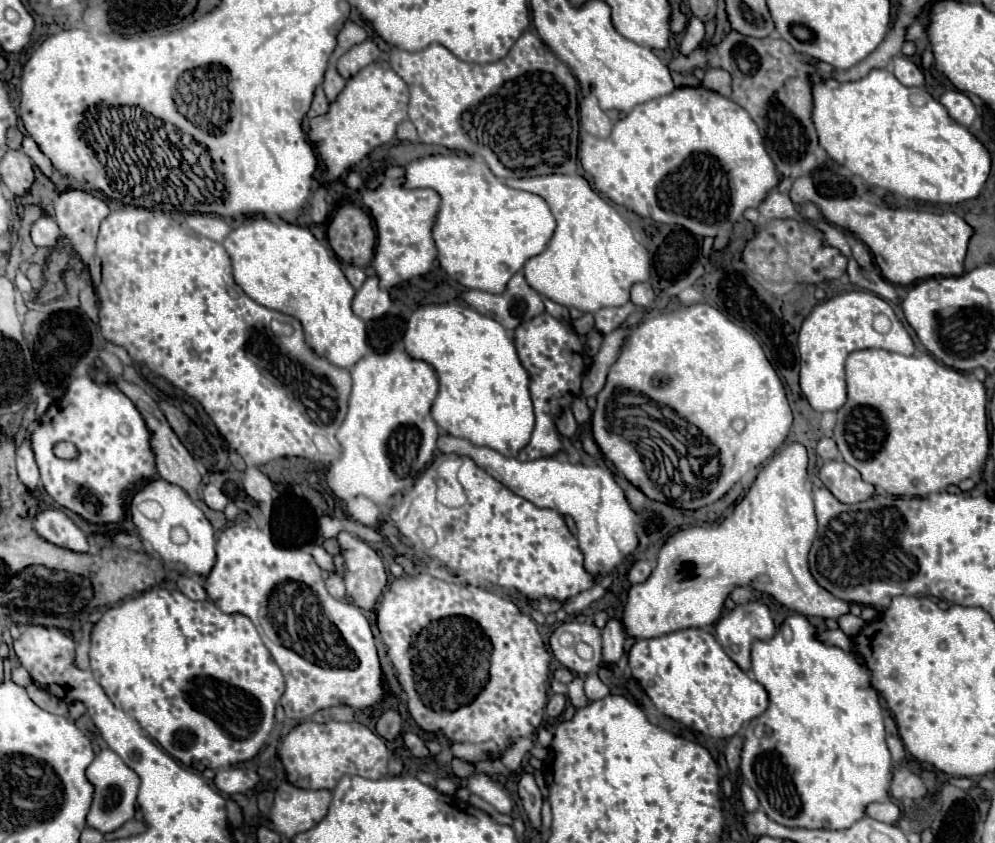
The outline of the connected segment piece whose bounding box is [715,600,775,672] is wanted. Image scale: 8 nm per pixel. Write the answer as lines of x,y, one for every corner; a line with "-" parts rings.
755,600
747,604
737,604
733,610
725,612
715,624
715,634
727,656
747,672
751,668
749,652
753,640
767,640
775,634
775,624
771,620
769,608

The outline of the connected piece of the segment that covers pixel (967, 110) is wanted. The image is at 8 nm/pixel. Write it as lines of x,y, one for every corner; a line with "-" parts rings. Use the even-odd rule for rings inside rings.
949,90
945,92
941,98
941,104
949,110
949,114
953,114
953,118
957,118
957,122
961,122
961,126
969,128
975,118
977,118
977,108
973,106
973,102
969,100
969,96
965,96
959,90

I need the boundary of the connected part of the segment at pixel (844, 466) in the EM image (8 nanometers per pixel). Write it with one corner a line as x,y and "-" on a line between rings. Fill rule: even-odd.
843,460
825,462
819,470
819,478
833,492
833,496
845,504
863,502
875,492
875,488
867,484
861,474

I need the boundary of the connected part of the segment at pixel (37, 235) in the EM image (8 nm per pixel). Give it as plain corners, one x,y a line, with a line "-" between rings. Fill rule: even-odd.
41,216
41,218
35,220
33,226
31,226
31,240
33,240
35,246
45,246
45,248
49,248
49,246
53,246
53,244
57,242
59,234
61,234
61,232
59,232
59,226
55,224
53,218

